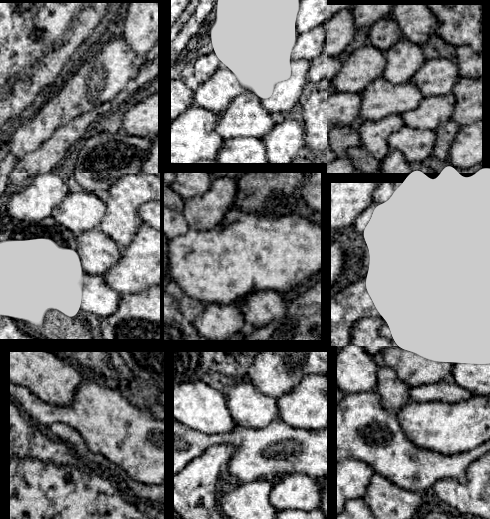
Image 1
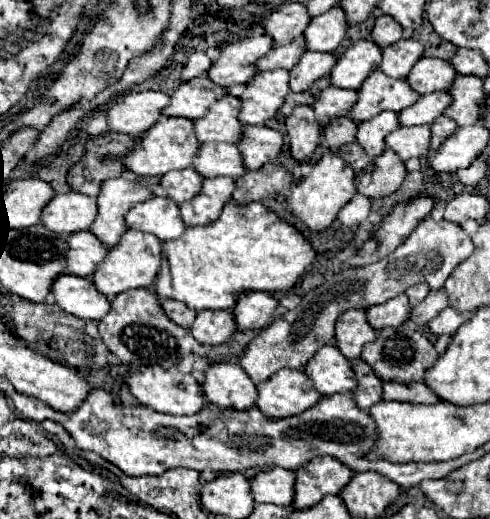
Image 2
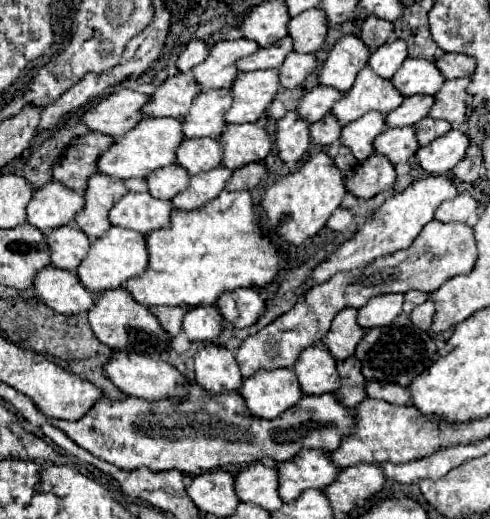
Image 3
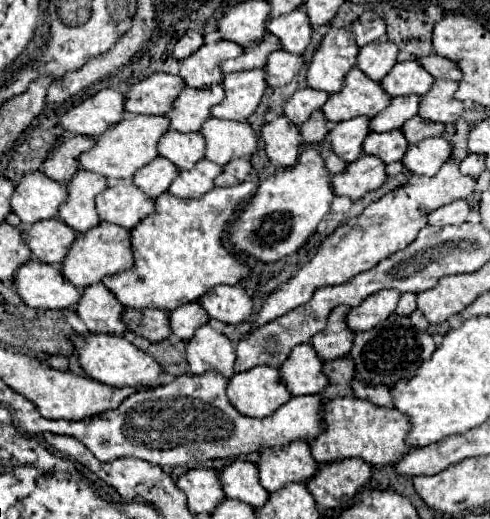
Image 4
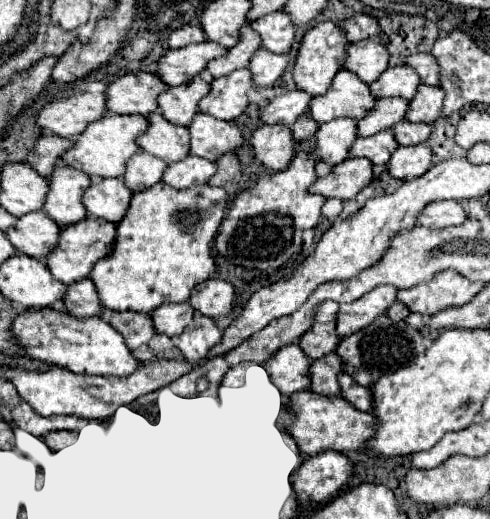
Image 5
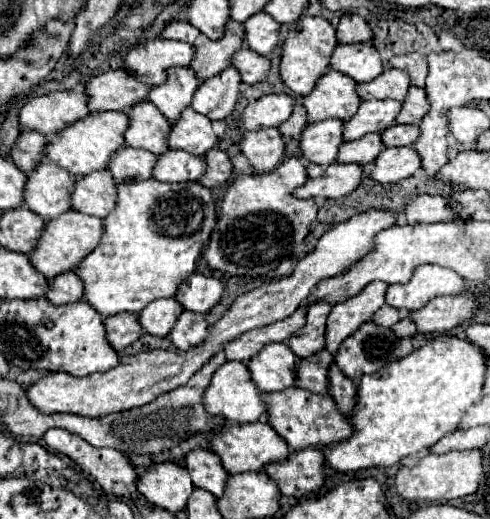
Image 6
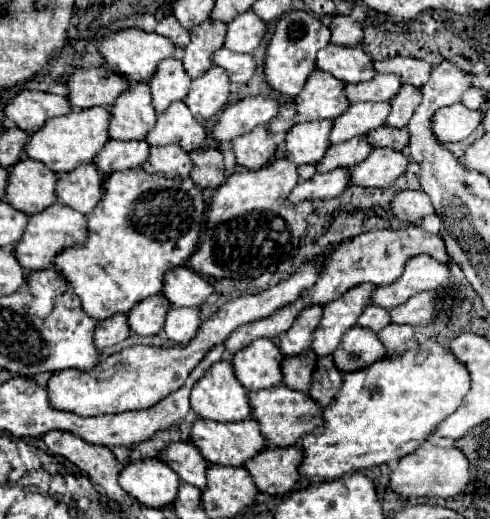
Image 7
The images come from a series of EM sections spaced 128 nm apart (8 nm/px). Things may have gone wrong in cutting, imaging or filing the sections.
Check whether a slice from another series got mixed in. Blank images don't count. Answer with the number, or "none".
none

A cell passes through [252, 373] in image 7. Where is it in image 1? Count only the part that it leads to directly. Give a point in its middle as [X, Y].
[353, 370]

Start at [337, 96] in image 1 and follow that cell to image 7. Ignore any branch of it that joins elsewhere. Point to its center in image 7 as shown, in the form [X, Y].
[239, 119]

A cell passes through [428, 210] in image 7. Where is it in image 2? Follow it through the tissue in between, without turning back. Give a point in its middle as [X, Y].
[467, 206]

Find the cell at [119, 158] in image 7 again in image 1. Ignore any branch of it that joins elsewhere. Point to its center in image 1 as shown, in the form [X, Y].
[193, 180]

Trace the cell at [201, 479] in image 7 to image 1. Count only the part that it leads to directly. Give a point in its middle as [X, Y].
[293, 492]

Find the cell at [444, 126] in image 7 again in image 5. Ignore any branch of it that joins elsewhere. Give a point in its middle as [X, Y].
[475, 127]

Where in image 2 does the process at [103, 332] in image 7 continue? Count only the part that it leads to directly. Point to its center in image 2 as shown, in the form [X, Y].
[177, 313]

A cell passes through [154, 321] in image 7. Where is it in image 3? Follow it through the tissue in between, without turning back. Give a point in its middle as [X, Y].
[203, 324]

